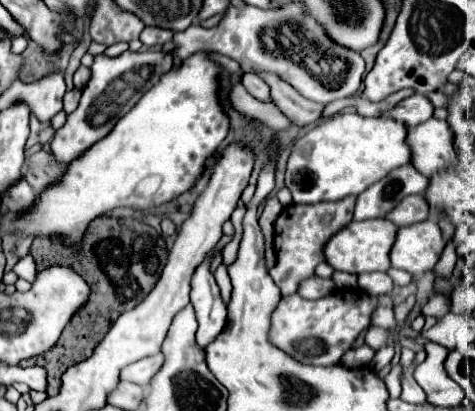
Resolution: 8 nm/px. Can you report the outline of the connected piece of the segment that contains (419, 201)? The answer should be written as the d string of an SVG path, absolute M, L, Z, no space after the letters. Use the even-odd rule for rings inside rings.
M415 194L415 196L407 196L407 200L401 200L385 218L397 226L409 226L427 220L429 216L431 216L431 206L421 194Z

